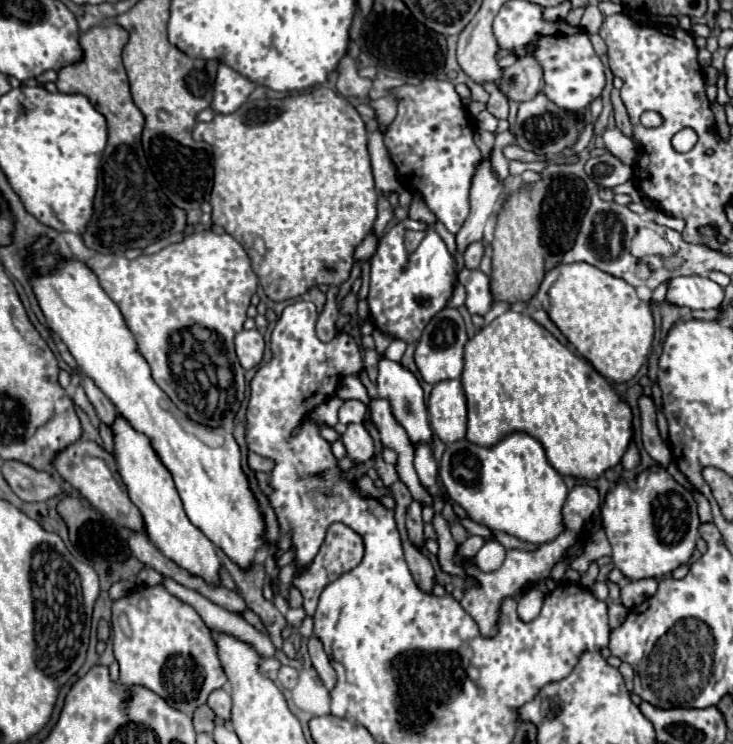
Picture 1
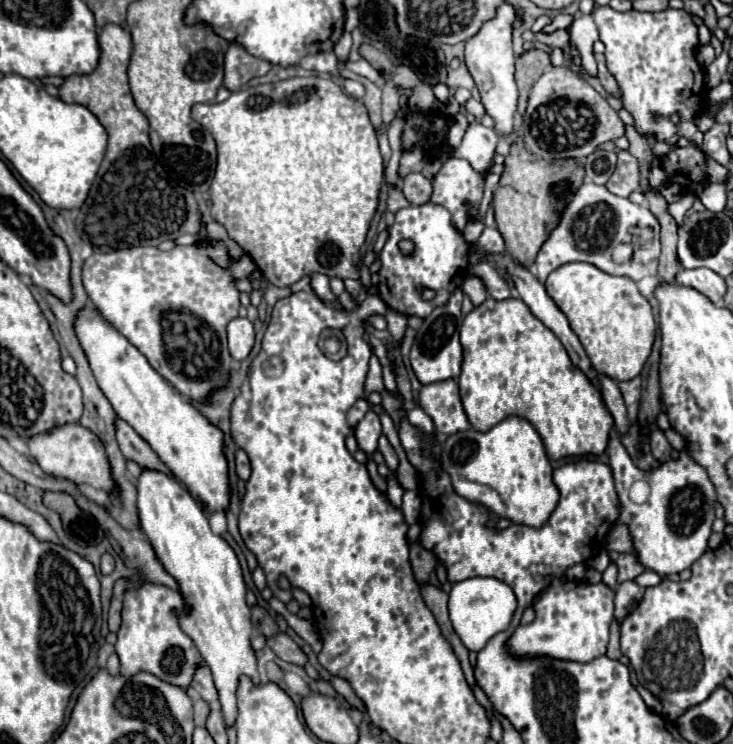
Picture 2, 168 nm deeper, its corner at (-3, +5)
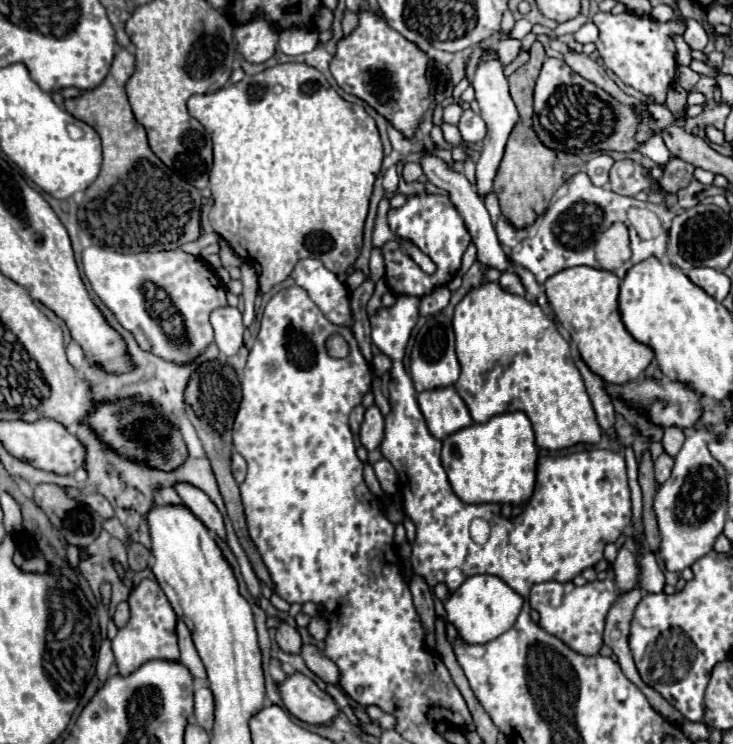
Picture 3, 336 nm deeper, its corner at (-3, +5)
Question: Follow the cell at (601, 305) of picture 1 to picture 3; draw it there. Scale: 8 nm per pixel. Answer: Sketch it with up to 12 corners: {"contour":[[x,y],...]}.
{"contour":[[590,266],[544,282],[590,370],[636,380],[654,350],[632,338],[616,274]]}

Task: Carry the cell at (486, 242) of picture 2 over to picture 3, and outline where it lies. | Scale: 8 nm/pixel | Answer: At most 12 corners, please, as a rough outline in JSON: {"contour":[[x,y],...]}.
{"contour":[[504,218],[498,220],[498,240],[506,250],[518,244],[520,232]]}

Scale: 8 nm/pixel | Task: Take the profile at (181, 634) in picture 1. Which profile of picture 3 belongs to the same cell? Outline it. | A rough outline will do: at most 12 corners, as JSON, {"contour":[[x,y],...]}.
{"contour":[[158,582],[130,592],[112,640],[118,672],[180,662],[178,616]]}

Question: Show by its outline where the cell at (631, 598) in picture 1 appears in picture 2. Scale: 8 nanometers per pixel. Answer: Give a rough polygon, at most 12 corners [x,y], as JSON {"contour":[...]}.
{"contour":[[634,580],[622,582],[616,590],[616,614],[622,622],[636,610],[644,588]]}

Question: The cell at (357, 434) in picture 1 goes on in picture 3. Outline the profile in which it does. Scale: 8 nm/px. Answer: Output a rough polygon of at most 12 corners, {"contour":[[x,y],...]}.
{"contour":[[370,406],[360,426],[360,442],[366,450],[380,446],[384,418]]}

